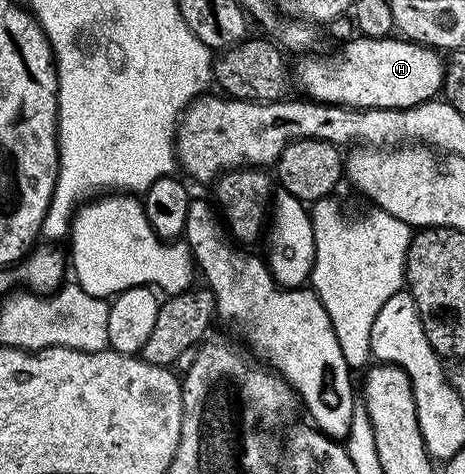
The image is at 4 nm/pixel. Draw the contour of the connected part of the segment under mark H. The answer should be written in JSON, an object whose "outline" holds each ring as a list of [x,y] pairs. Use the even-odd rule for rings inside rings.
{"outline":[[[360,35],[353,38],[352,41],[344,42],[340,46],[341,49],[334,57],[309,57],[313,55],[305,55],[300,58],[301,61],[297,66],[292,66],[291,73],[297,76],[297,85],[302,89],[304,96],[311,101],[322,101],[324,105],[347,105],[350,109],[410,109],[424,101],[432,101],[442,92],[444,83],[446,62],[443,60],[442,54],[436,49],[429,49],[426,45],[417,45],[413,41],[398,39],[396,36],[387,37],[362,37]]]}

